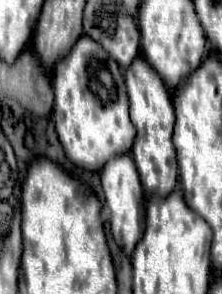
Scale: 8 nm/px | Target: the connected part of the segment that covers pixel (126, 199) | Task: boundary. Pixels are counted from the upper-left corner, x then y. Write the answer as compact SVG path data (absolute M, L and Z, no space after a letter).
M124 153L118 159L110 159L106 167L100 171L100 179L102 179L102 191L106 197L106 205L110 209L112 237L118 243L118 247L124 251L124 255L130 257L134 251L134 243L138 243L144 231L144 191L142 191L132 155Z

